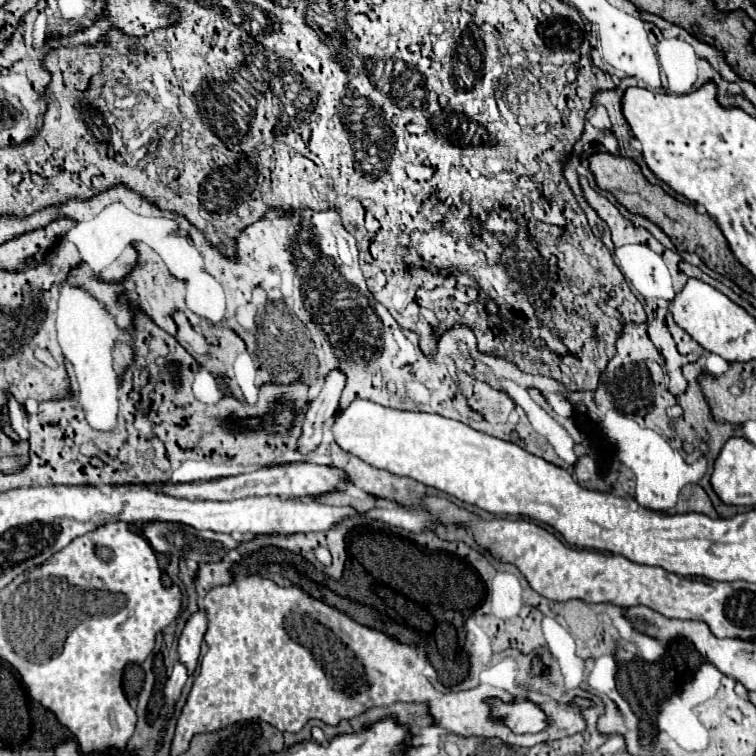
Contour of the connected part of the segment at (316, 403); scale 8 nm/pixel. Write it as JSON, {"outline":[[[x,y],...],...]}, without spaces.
{"outline":[[[330,371],[326,377],[322,393],[310,403],[310,407],[306,411],[302,435],[300,435],[298,445],[296,445],[296,453],[308,455],[310,451],[314,451],[320,445],[326,421],[336,415],[342,389],[344,389],[344,373]]]}

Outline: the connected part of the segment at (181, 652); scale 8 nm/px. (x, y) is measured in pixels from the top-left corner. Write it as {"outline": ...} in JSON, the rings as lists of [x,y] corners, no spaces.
{"outline":[[[200,609],[198,613],[194,613],[180,639],[178,639],[178,661],[186,667],[188,675],[192,675],[198,667],[198,657],[200,657],[200,645],[206,633],[206,619],[204,619],[204,609]]]}

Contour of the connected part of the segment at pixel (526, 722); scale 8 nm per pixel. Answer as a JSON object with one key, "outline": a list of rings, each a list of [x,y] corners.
{"outline":[[[492,699],[492,713],[496,717],[502,717],[504,723],[516,731],[516,733],[538,733],[546,727],[544,713],[532,703],[502,703],[500,699]]]}

